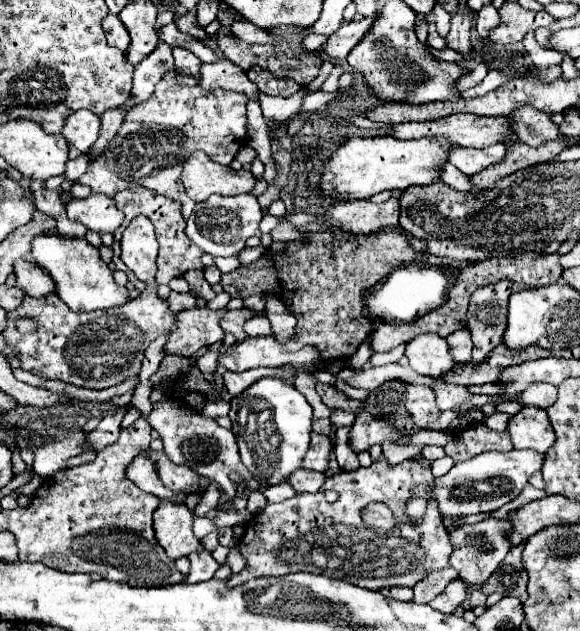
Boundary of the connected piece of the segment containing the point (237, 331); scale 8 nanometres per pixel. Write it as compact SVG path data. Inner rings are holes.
M240 308L240 310L230 310L224 314L222 318L222 328L224 332L230 332L236 336L236 344L232 348L236 348L238 344L242 344L240 340L246 340L246 332L244 332L244 322L250 320L254 316L254 310L250 308Z

